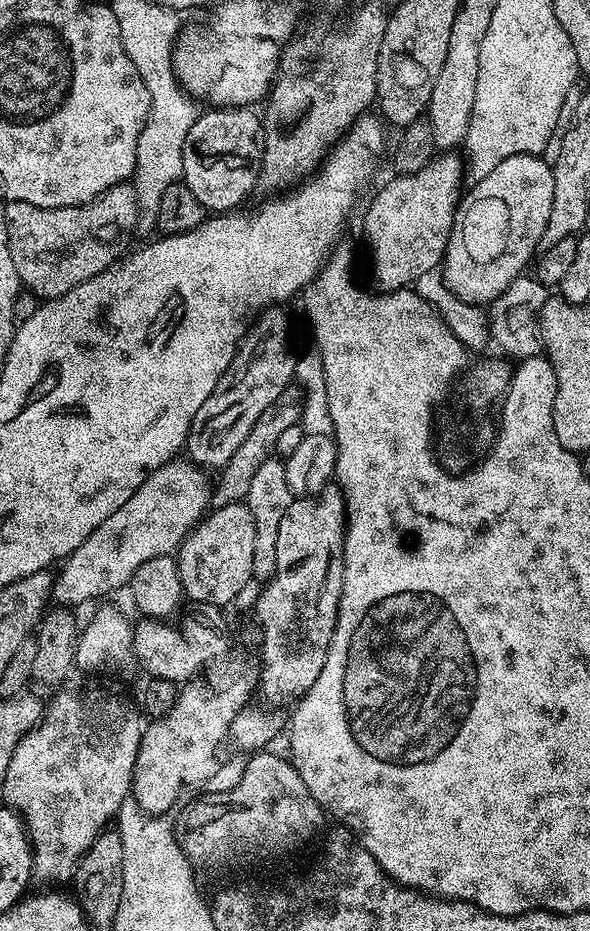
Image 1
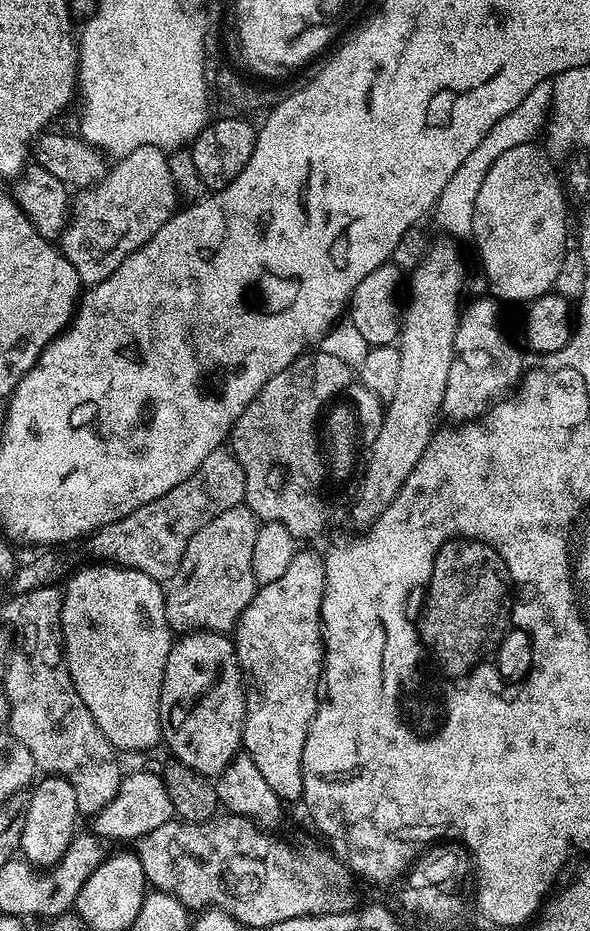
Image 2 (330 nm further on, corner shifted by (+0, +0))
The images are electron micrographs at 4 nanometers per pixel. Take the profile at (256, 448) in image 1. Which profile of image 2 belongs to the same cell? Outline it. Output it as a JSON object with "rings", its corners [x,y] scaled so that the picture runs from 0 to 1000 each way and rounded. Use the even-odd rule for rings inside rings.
{"rings":[[[390,544],[376,548],[349,565],[334,567],[327,571],[315,591],[308,595],[308,604],[302,612],[281,625],[278,637],[278,650],[281,651],[281,664],[293,680],[315,679],[376,679],[392,680],[407,667],[407,661],[424,651],[424,647],[434,640],[436,625],[431,621],[431,578],[437,560],[431,551],[417,544]]]}

